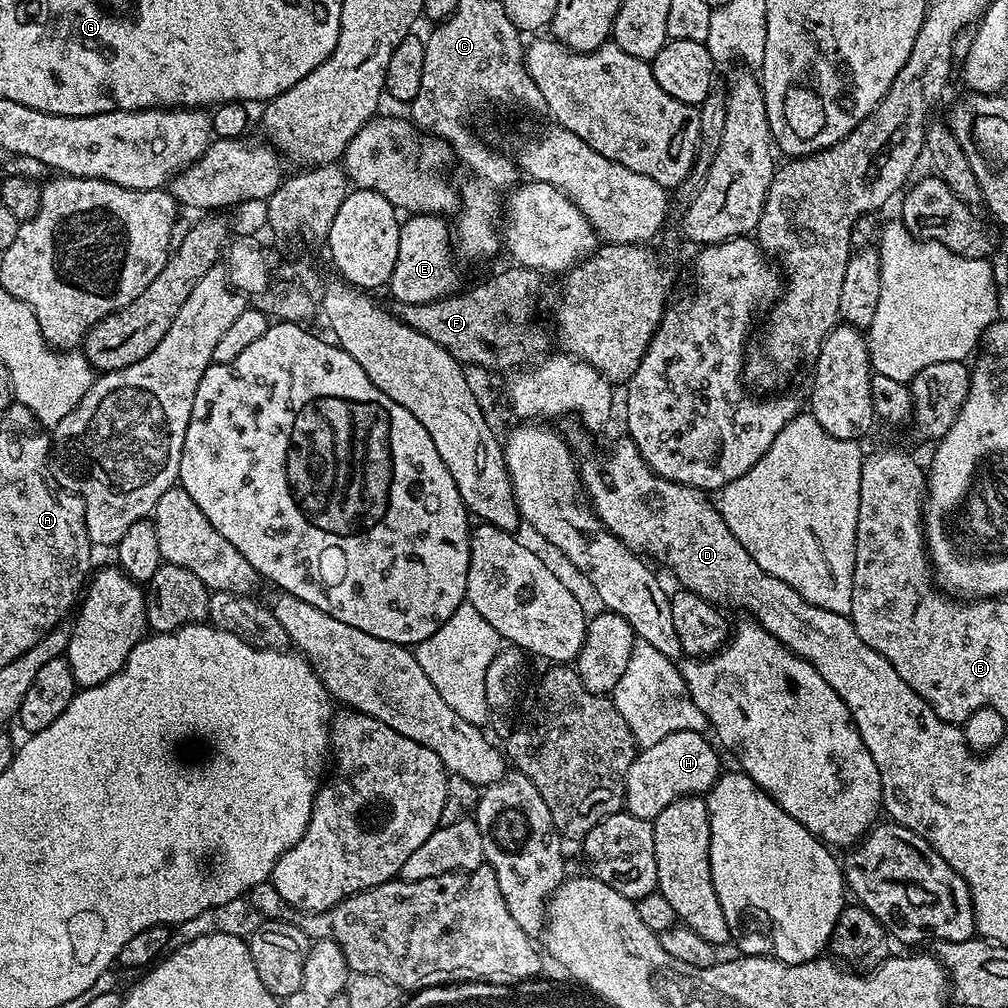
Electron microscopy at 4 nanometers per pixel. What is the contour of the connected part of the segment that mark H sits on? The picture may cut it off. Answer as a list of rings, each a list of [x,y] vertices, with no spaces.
[[[675,732],[666,734],[666,738],[662,738],[662,742],[654,742],[654,746],[640,748],[626,774],[624,808],[627,812],[634,818],[654,821],[658,818],[658,814],[662,814],[662,810],[666,810],[666,806],[670,806],[670,802],[683,796],[708,793],[722,774],[722,767],[720,768],[719,754],[712,749],[713,741],[711,739],[708,741],[706,737],[707,735],[699,732]]]

